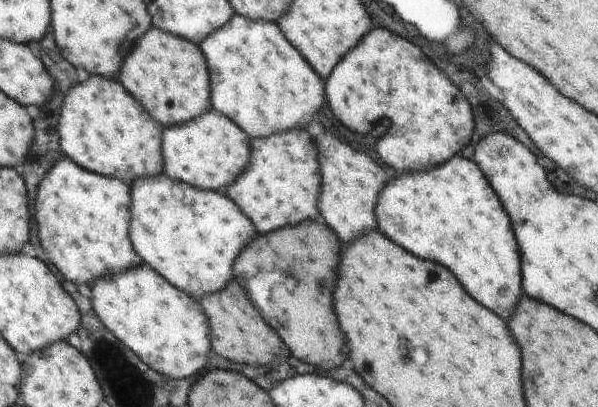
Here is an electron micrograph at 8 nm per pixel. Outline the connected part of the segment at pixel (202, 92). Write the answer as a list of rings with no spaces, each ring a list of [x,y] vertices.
[[[154,26],[149,27],[125,55],[117,80],[162,127],[187,123],[212,110],[209,73],[201,49],[183,37]]]

